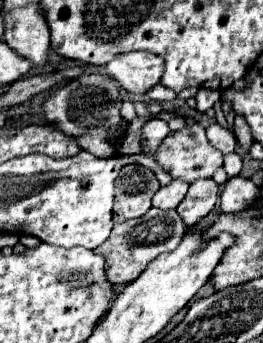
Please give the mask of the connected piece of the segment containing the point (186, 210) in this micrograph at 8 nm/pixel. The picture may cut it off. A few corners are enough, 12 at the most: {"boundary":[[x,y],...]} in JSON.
{"boundary":[[212,178],[196,180],[176,212],[186,226],[204,220],[218,200]]}

